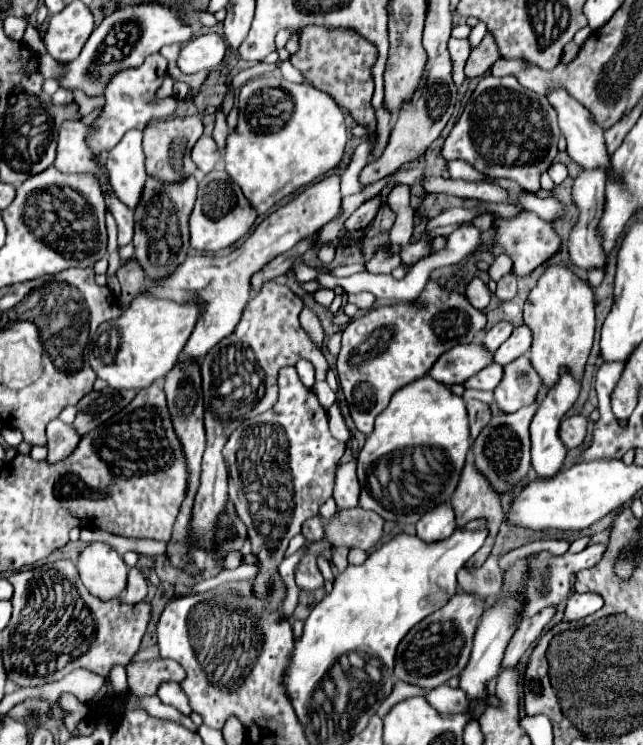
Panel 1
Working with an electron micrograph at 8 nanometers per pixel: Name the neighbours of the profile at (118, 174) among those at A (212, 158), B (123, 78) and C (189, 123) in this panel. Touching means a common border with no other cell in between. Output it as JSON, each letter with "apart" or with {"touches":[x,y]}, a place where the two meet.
{"A":"apart","B":{"touches":[123,135]},"C":{"touches":[143,153]}}

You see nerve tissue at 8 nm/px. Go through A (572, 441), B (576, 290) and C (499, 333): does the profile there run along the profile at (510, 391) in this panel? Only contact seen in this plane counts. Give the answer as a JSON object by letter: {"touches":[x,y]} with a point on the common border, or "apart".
{"A":"apart","B":{"touches":[537,374]},"C":"apart"}

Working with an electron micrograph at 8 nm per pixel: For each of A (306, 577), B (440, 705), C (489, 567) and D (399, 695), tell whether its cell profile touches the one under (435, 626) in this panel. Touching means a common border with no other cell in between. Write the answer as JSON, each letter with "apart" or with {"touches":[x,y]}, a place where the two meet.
{"A":"apart","B":{"touches":[435,687]},"C":{"touches":[472,593]},"D":{"touches":[411,684]}}

